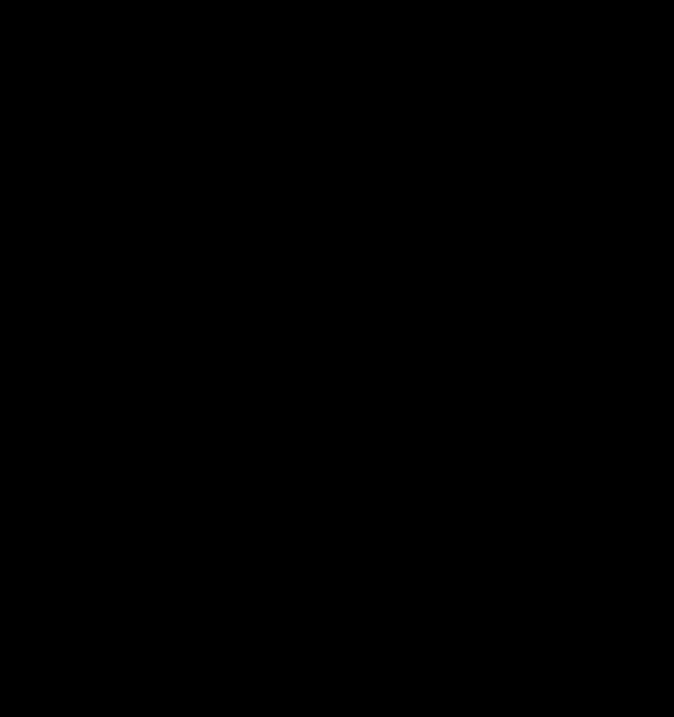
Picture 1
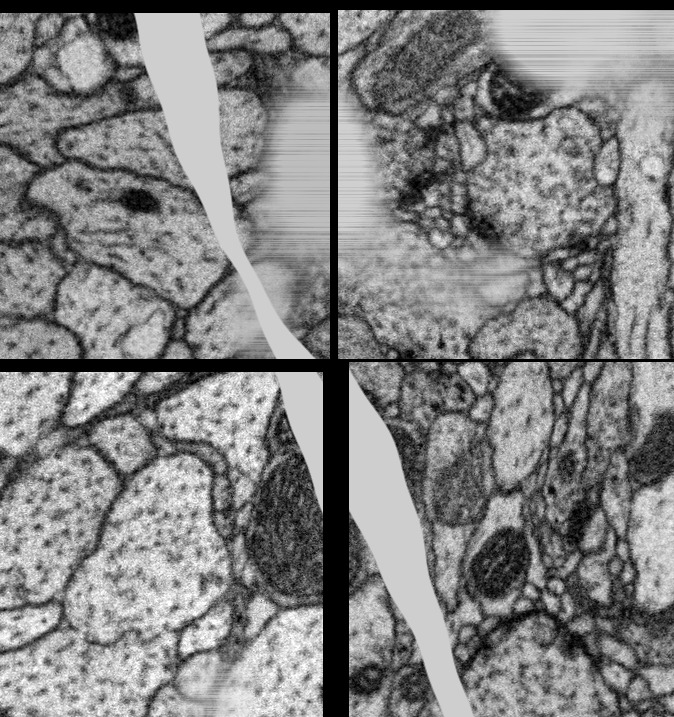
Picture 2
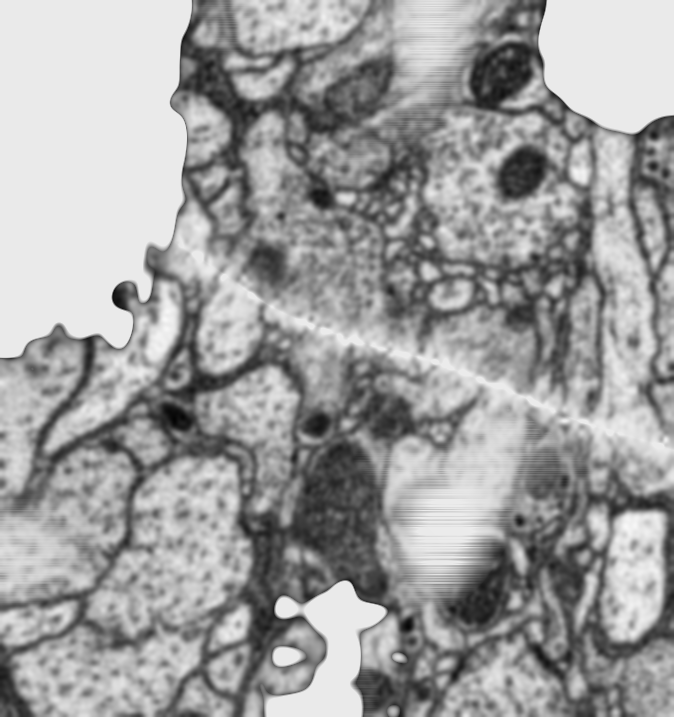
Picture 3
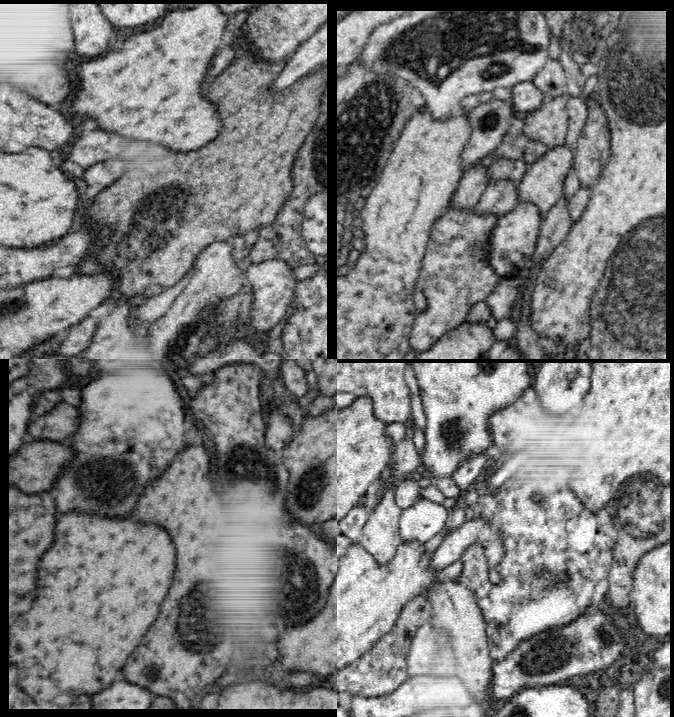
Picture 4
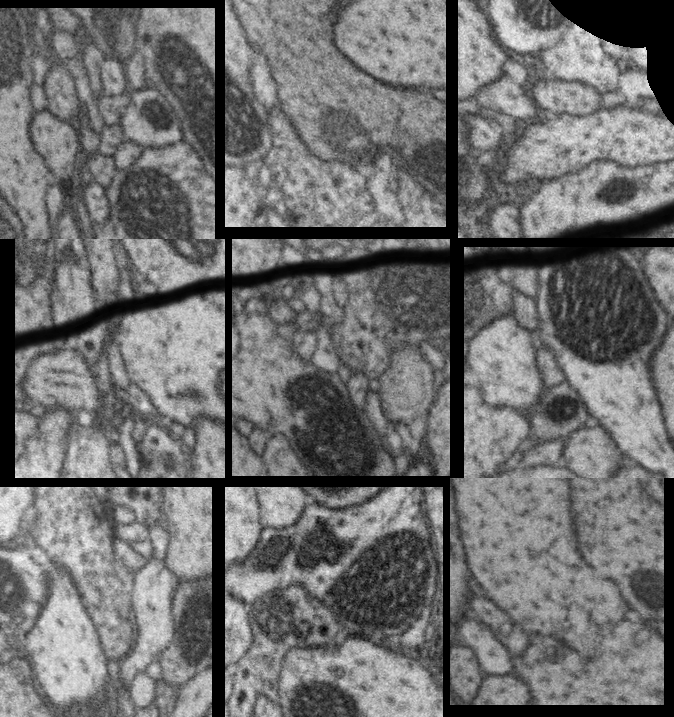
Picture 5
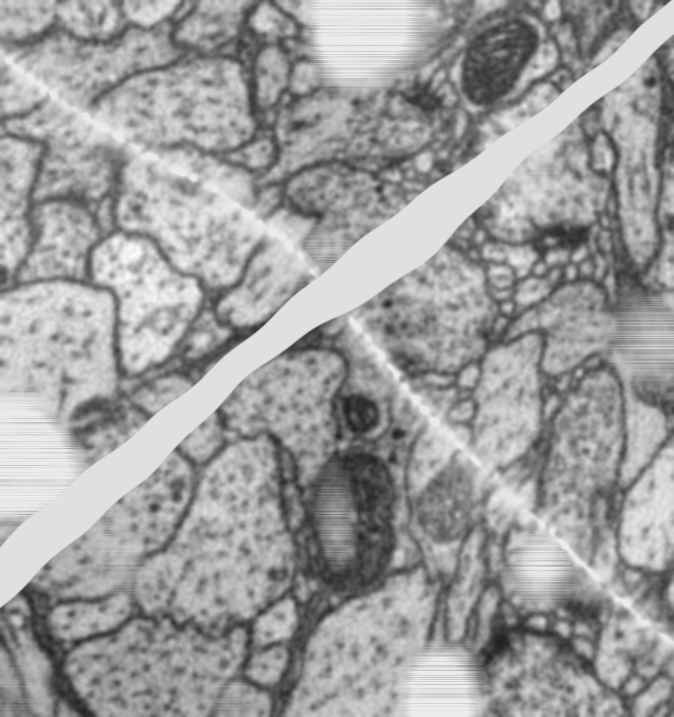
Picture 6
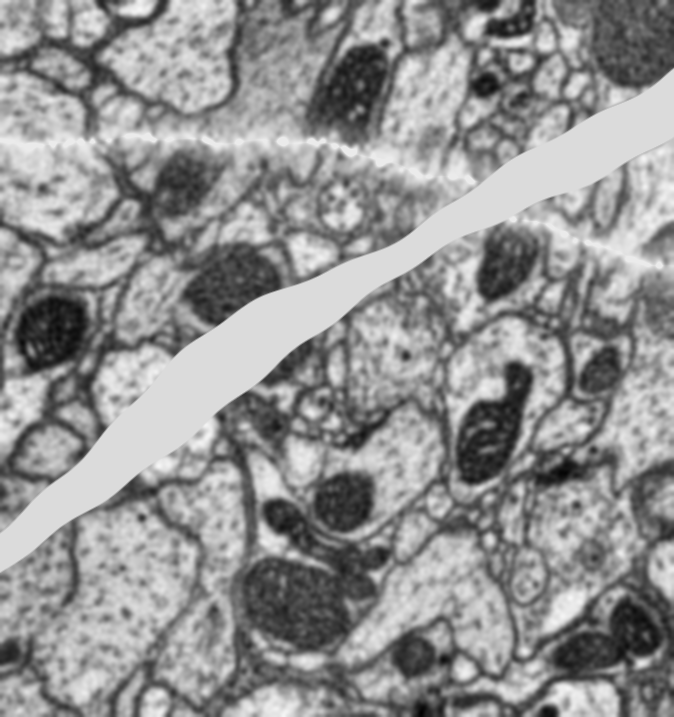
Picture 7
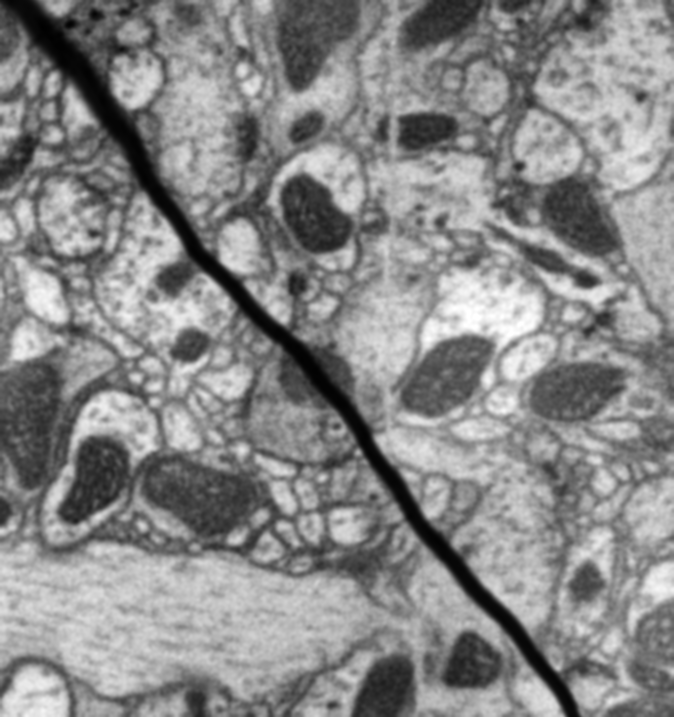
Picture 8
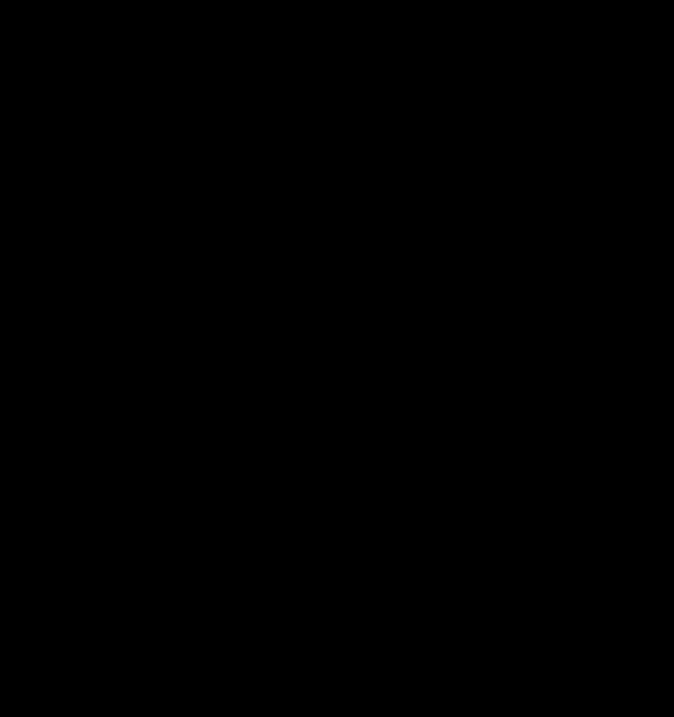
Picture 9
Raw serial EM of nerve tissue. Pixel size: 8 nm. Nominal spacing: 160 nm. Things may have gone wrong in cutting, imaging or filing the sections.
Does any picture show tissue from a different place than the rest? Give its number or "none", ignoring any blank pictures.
8

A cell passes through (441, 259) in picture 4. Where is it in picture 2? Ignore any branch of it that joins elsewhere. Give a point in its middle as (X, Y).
(535, 192)

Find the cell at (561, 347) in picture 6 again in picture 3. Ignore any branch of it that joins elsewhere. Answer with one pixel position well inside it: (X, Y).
(455, 350)

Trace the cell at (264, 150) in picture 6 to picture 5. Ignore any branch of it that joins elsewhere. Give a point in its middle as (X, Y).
(503, 221)

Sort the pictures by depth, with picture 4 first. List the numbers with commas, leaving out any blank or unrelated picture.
4, 7, 5, 3, 2, 6

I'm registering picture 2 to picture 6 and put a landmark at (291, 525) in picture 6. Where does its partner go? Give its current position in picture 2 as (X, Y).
(238, 526)

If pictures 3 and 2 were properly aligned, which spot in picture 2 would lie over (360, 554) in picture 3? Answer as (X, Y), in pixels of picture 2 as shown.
(316, 571)

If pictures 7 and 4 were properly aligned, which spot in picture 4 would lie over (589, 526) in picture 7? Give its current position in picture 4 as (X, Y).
(574, 525)

